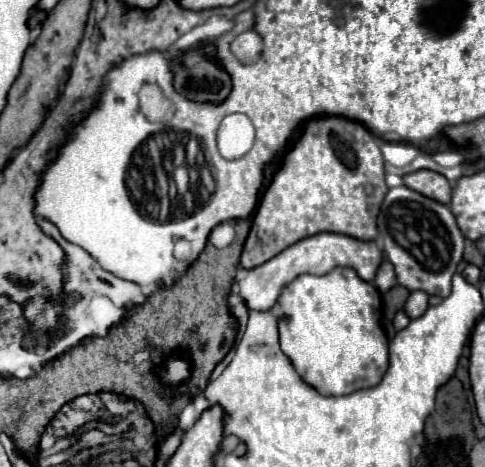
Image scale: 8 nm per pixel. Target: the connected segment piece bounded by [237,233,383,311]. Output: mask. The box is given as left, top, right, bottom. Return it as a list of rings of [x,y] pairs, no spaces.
[[[317,233],[313,237],[297,241],[295,245],[287,247],[285,251],[281,251],[279,255],[269,259],[267,263],[249,269],[247,277],[237,283],[237,289],[239,289],[239,295],[247,301],[249,309],[265,311],[277,303],[281,289],[303,273],[325,275],[333,267],[341,265],[341,267],[353,267],[365,281],[373,281],[381,261],[383,261],[383,253],[379,251],[375,241],[359,241],[355,237],[339,235],[339,233]]]

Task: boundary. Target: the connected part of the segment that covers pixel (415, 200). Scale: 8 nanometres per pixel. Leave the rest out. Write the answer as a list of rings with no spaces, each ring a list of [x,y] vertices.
[[[405,185],[393,187],[385,195],[377,227],[385,245],[385,257],[393,263],[399,285],[409,291],[421,289],[439,297],[447,297],[451,293],[451,277],[463,257],[465,239],[449,205],[429,199]]]

